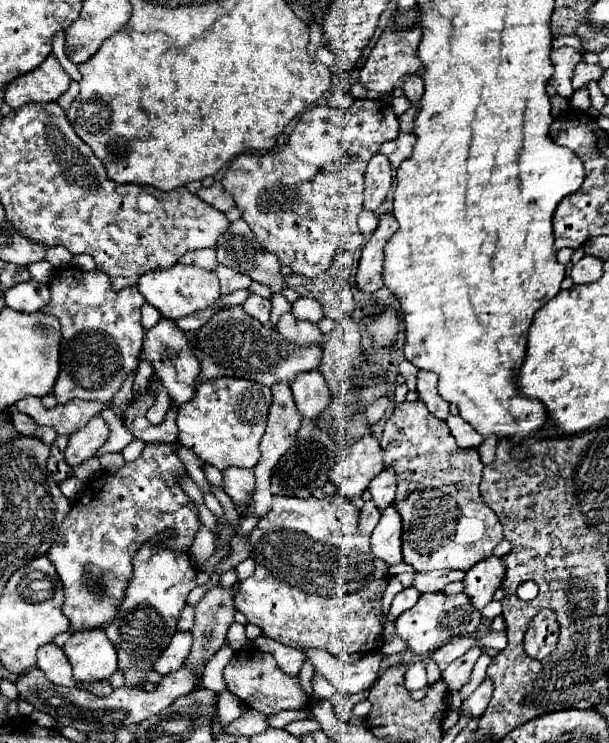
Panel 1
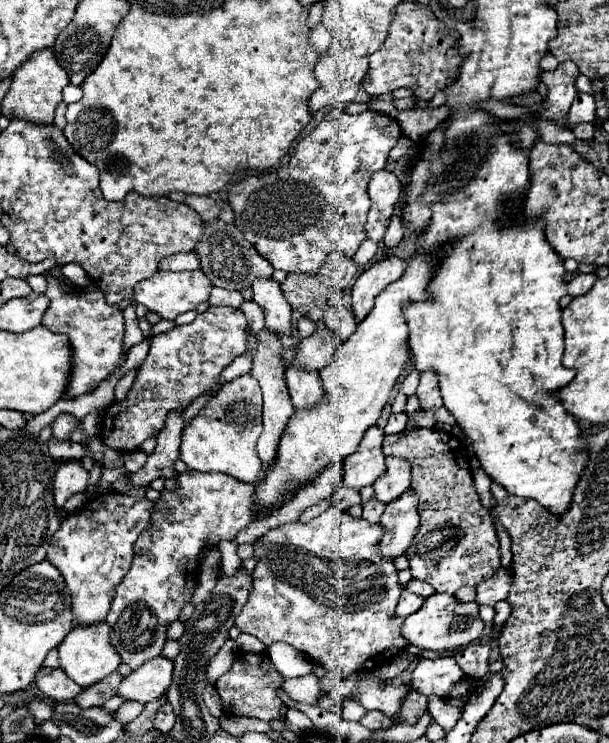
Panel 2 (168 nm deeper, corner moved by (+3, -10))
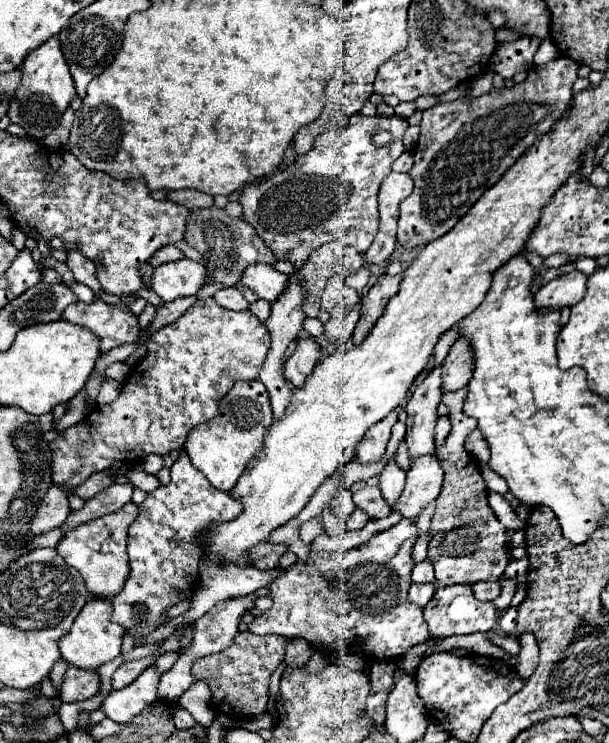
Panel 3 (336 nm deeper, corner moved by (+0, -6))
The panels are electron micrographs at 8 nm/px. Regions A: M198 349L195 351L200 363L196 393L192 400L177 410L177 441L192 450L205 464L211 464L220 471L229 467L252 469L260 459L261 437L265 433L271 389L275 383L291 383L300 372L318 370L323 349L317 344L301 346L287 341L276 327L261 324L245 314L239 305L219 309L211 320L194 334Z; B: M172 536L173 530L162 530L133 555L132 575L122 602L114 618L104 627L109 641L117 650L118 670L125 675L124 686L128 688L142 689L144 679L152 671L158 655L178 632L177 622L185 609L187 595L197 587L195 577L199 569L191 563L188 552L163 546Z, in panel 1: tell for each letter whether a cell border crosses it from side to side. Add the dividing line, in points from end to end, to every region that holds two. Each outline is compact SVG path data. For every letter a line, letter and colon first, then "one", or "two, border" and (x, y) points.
A: two, border (197, 385), (207, 379), (228, 375), (248, 378), (269, 387)
B: one

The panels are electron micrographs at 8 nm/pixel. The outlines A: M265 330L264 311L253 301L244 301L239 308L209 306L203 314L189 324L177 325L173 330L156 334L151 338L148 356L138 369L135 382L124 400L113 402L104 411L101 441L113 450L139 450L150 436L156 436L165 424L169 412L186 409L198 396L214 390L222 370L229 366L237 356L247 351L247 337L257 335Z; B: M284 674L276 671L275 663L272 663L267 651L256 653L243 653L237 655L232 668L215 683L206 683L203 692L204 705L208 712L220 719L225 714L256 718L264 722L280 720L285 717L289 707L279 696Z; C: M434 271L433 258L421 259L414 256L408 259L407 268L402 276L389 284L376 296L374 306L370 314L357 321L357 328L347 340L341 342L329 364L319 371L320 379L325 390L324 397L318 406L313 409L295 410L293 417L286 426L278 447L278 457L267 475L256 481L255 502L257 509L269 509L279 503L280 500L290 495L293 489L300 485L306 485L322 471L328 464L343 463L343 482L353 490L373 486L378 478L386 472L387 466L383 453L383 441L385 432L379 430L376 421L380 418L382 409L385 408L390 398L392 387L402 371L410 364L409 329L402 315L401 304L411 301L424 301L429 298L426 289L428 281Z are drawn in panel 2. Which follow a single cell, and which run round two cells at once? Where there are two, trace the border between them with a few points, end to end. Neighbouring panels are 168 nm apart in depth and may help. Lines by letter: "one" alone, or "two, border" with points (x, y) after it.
A: two, border (239, 308), (245, 317), (246, 330), (249, 334)
B: two, border (215, 683), (214, 686), (219, 696), (223, 714)
C: two, border (375, 425), (373, 424), (364, 433), (356, 449), (343, 462)

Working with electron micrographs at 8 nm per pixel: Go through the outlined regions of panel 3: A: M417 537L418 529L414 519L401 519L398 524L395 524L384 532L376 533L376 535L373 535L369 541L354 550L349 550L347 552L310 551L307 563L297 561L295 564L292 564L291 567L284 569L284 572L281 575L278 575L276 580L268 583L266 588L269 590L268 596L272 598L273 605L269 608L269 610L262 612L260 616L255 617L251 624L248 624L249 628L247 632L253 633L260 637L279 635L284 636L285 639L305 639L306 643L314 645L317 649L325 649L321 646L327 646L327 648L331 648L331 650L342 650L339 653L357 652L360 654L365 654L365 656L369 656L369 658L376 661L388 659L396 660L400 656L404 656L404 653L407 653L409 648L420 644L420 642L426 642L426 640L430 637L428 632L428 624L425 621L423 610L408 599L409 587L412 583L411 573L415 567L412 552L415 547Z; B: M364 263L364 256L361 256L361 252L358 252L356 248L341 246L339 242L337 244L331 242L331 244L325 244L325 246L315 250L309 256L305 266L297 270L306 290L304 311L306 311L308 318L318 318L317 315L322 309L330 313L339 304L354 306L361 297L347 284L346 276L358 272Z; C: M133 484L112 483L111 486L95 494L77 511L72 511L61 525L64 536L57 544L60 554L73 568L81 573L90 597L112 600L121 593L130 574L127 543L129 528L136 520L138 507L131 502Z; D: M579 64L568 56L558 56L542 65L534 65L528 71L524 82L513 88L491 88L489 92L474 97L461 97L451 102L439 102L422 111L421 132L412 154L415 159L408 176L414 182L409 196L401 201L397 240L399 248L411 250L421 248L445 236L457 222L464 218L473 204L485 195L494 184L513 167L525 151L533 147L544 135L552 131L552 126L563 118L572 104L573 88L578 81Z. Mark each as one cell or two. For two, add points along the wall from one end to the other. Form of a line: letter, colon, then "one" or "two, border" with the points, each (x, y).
A: one
B: two, border (345, 276), (343, 274), (336, 274), (328, 281), (320, 295), (320, 306), (322, 308)
C: two, border (130, 501), (115, 511), (80, 523), (64, 534)
D: one

